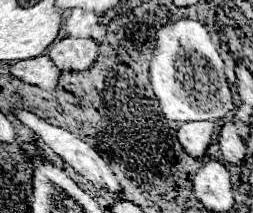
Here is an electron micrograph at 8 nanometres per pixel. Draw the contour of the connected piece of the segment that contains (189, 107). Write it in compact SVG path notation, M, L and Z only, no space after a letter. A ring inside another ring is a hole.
M180 19L158 31L156 51L150 59L150 81L162 113L172 121L218 121L234 111L224 61L210 33L196 19Z

